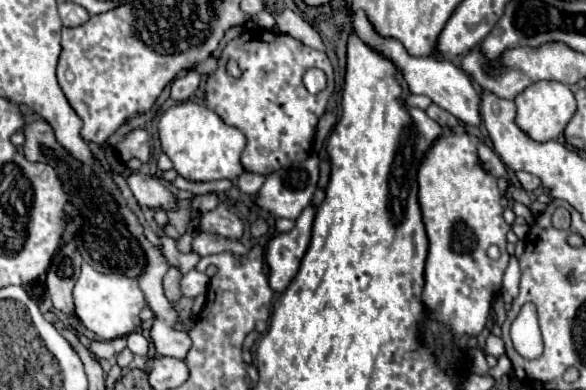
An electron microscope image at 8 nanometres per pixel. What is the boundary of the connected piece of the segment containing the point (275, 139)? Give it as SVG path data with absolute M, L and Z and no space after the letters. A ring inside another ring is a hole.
M262 27L246 29L240 37L226 43L218 57L218 69L206 77L206 107L222 117L224 123L238 127L246 135L242 165L250 173L268 175L294 161L310 155L318 119L324 115L328 99L334 91L334 71L324 51L316 51L286 33L266 31ZM236 59L242 77L234 79L226 73L226 61ZM318 67L328 77L328 87L318 95L306 91L302 77L306 69Z

